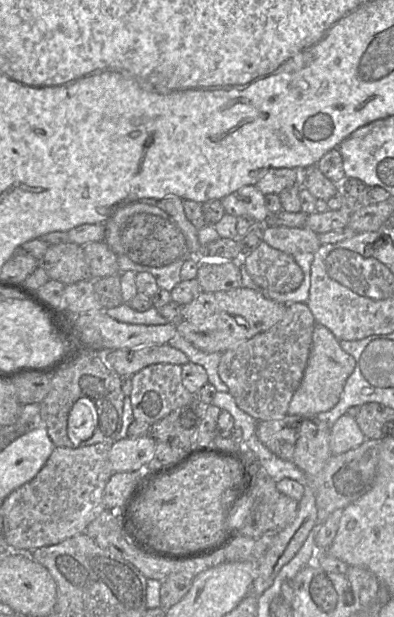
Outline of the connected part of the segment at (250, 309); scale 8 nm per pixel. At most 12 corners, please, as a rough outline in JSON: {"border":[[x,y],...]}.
{"border":[[246,287],[201,291],[178,334],[207,353],[269,330],[286,306]]}

